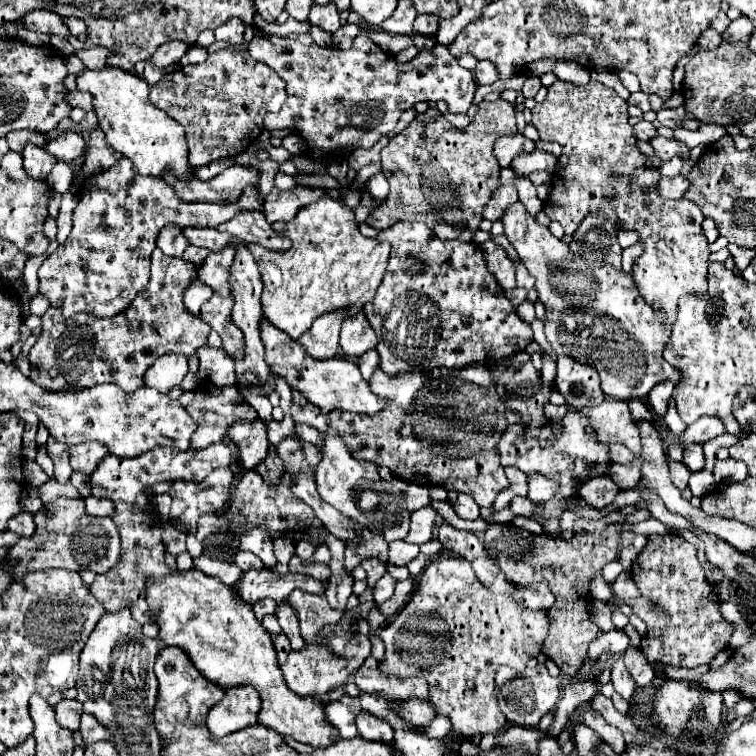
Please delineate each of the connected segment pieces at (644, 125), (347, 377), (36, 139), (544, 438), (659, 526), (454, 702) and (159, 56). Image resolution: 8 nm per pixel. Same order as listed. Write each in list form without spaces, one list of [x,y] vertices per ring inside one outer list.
[[[641,120],[639,124],[635,124],[635,126],[633,126],[633,136],[635,136],[635,138],[639,138],[639,140],[649,140],[649,138],[657,136],[657,128],[655,128],[651,122]]]
[[[267,320],[261,322],[261,340],[265,344],[265,362],[269,364],[271,372],[285,378],[285,382],[293,390],[299,390],[309,402],[317,404],[323,414],[331,410],[347,410],[373,416],[385,408],[385,400],[381,400],[369,390],[369,384],[367,380],[363,380],[359,366],[355,362],[337,356],[329,360],[315,360],[301,348],[301,344],[289,340],[285,332],[275,328]]]
[[[9,132],[9,136],[5,136],[5,138],[7,138],[9,148],[15,150],[15,152],[21,152],[23,144],[27,144],[27,142],[33,142],[37,146],[41,146],[41,148],[47,144],[43,134],[39,134],[39,132]]]
[[[567,412],[567,416],[559,422],[559,424],[545,424],[541,428],[531,428],[531,426],[523,426],[523,424],[511,424],[501,440],[497,442],[497,452],[501,454],[501,464],[503,466],[517,466],[521,472],[525,472],[527,476],[535,476],[541,474],[553,482],[559,484],[557,494],[549,500],[535,506],[535,516],[539,516],[545,522],[545,530],[553,536],[559,538],[561,534],[561,502],[569,500],[573,496],[579,494],[581,486],[589,480],[589,478],[597,478],[597,476],[609,476],[611,472],[611,460],[609,460],[609,448],[605,444],[599,444],[597,438],[589,436],[585,432],[587,420],[583,414]]]
[[[649,518],[649,520],[639,522],[639,524],[629,524],[629,522],[627,522],[627,524],[623,526],[623,530],[633,530],[633,532],[645,534],[645,536],[651,536],[651,534],[669,534],[669,532],[671,532],[663,522],[659,522],[659,520],[655,520],[655,518]]]
[[[439,556],[431,560],[421,578],[417,580],[415,592],[411,600],[405,604],[401,612],[381,628],[379,636],[385,644],[385,656],[379,662],[381,672],[403,676],[407,672],[417,672],[427,676],[429,680],[429,702],[437,716],[447,716],[451,720],[451,732],[461,736],[477,736],[477,734],[493,734],[507,726],[505,714],[497,706],[493,674],[501,664],[519,666],[519,670],[527,664],[529,658],[537,656],[543,648],[543,642],[549,632],[547,612],[525,608],[525,604],[517,604],[513,596],[489,592],[475,576],[471,564],[459,558]]]
[[[169,42],[169,44],[163,44],[153,56],[151,56],[151,62],[159,68],[167,68],[169,64],[177,64],[181,60],[181,56],[185,56],[185,52],[189,50],[187,44],[181,44],[181,42]]]

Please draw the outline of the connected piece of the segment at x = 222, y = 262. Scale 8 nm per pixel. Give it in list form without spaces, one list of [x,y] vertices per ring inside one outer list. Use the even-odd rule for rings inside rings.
[[[229,242],[221,252],[211,252],[199,268],[199,280],[211,286],[217,294],[229,296],[229,272],[235,260],[235,242]]]

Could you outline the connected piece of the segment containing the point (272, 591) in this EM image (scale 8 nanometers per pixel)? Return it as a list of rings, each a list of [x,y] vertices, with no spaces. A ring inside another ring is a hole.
[[[261,568],[261,570],[243,572],[233,588],[235,588],[239,600],[243,600],[245,604],[255,604],[257,600],[263,600],[263,598],[281,602],[295,588],[301,588],[309,594],[323,594],[325,586],[327,586],[327,582],[319,582],[319,580],[313,580],[303,574],[285,574],[283,576],[273,570]]]

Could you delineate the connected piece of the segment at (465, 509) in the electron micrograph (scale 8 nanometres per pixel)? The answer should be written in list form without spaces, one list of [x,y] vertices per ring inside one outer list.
[[[459,492],[457,494],[457,502],[455,502],[455,512],[461,516],[461,518],[469,518],[469,520],[475,520],[479,518],[479,506],[475,504],[473,496],[465,494],[465,492]]]

